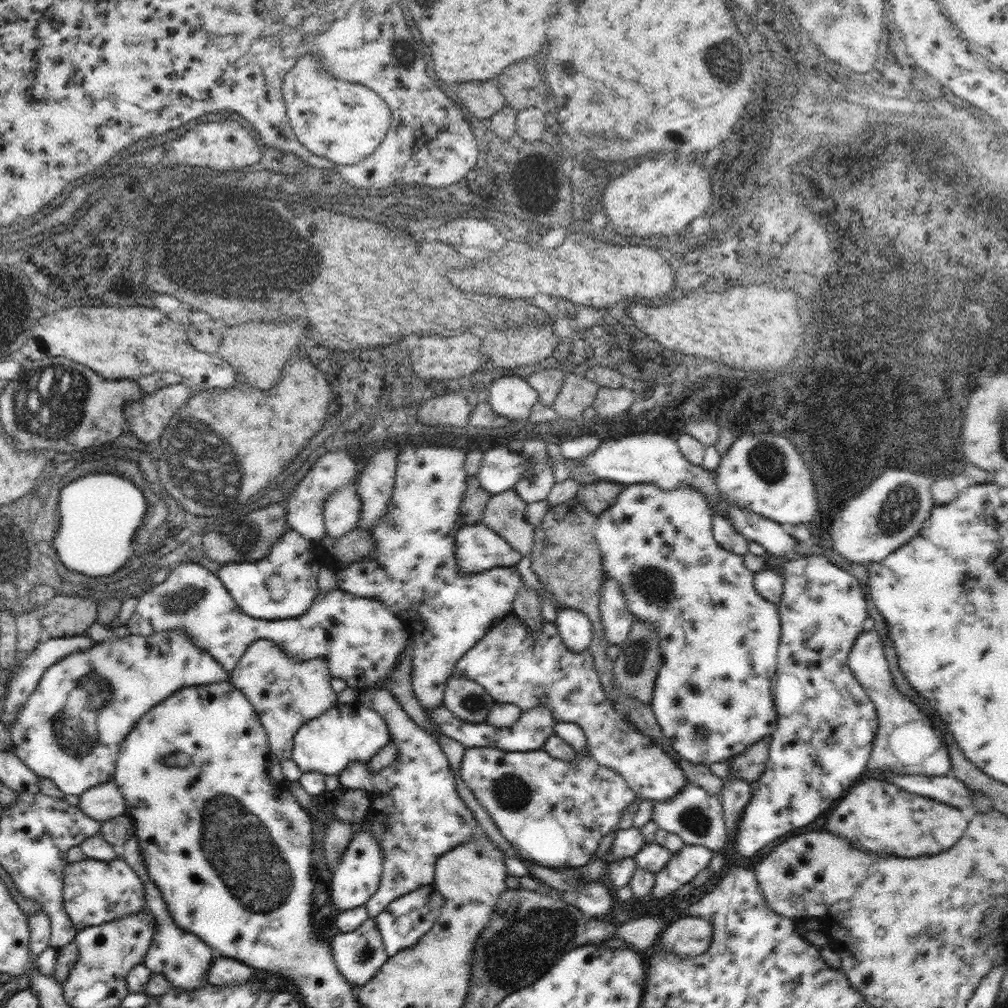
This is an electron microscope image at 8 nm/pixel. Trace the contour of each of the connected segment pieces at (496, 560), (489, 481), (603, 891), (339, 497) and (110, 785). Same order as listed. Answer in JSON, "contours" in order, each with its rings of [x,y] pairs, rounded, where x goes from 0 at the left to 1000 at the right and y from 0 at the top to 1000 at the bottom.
{"contours":[[[[479,518],[459,522],[451,528],[451,562],[457,569],[469,571],[491,563],[509,563],[517,550]]],[[[489,444],[479,448],[471,474],[475,482],[489,492],[509,486],[519,468],[525,464],[529,464],[529,460],[525,460],[519,450],[511,450],[503,444]]],[[[578,877],[578,881],[572,885],[570,899],[580,911],[596,911],[608,903],[610,893],[610,885],[604,877]]],[[[354,478],[340,484],[340,488],[332,488],[328,494],[324,494],[324,500],[320,502],[324,532],[334,536],[340,530],[352,526],[352,518],[356,516],[356,506],[358,498],[354,496]]],[[[110,774],[110,776],[102,776],[102,778],[96,778],[88,784],[84,784],[78,790],[78,802],[82,808],[86,808],[88,812],[102,817],[104,813],[124,808],[124,794],[122,794],[116,778]]]]}

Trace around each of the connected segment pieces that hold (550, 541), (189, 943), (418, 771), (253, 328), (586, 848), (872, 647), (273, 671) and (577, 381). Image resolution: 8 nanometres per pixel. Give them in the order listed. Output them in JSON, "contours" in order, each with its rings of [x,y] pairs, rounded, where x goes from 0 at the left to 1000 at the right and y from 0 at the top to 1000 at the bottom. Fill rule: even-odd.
{"contours":[[[[555,498],[551,502],[543,504],[543,510],[539,512],[539,518],[531,524],[529,528],[529,546],[527,546],[527,563],[533,569],[533,573],[545,583],[545,587],[559,599],[559,603],[568,603],[572,607],[578,607],[588,621],[588,633],[586,633],[586,641],[582,643],[588,649],[588,657],[590,657],[590,667],[594,669],[594,679],[600,687],[602,692],[610,692],[610,696],[622,704],[622,710],[626,714],[626,718],[632,722],[632,726],[640,732],[644,732],[646,736],[650,736],[654,740],[654,744],[658,744],[664,752],[668,752],[672,756],[672,760],[678,764],[682,778],[689,778],[693,782],[699,782],[699,786],[703,788],[713,788],[717,782],[717,774],[707,770],[703,766],[703,760],[699,758],[688,758],[680,752],[676,752],[664,738],[664,734],[656,728],[656,722],[652,718],[652,712],[646,706],[646,700],[638,700],[638,698],[630,698],[630,694],[620,694],[614,692],[608,687],[608,679],[606,679],[606,665],[608,665],[608,657],[602,653],[600,645],[604,641],[604,635],[600,633],[600,625],[598,625],[598,617],[596,617],[596,607],[594,607],[594,595],[596,595],[596,583],[600,577],[600,567],[598,567],[598,560],[596,560],[596,548],[592,544],[590,538],[590,522],[592,522],[592,512],[578,500],[574,498]]],[[[134,829],[130,833],[126,833],[126,837],[120,839],[118,849],[140,871],[140,875],[144,879],[144,893],[146,893],[148,905],[156,911],[156,927],[152,929],[152,933],[148,937],[148,942],[146,942],[146,948],[144,948],[142,958],[148,964],[152,964],[152,966],[162,966],[172,976],[172,980],[182,980],[182,982],[188,982],[188,984],[189,982],[203,980],[207,976],[207,972],[205,972],[207,960],[209,960],[209,956],[213,952],[211,950],[211,942],[201,933],[195,933],[191,925],[184,925],[184,923],[176,921],[176,917],[168,909],[168,903],[166,903],[166,899],[164,899],[164,895],[160,891],[160,885],[156,883],[156,879],[150,875],[150,871],[144,865],[144,859],[142,859],[142,853],[140,853],[140,847],[138,847],[138,841],[136,841],[136,831]]],[[[364,683],[358,687],[358,694],[368,704],[378,708],[388,726],[388,736],[394,742],[390,758],[378,764],[366,762],[362,754],[352,754],[336,766],[340,784],[360,784],[368,790],[364,810],[354,817],[346,817],[346,823],[350,829],[358,825],[368,827],[378,843],[380,863],[376,881],[362,897],[366,911],[372,911],[390,893],[412,885],[414,881],[426,879],[432,871],[432,855],[453,837],[465,833],[465,829],[473,825],[475,817],[469,813],[451,784],[449,766],[443,752],[436,744],[436,734],[404,712],[386,687],[378,683]]],[[[295,315],[289,321],[257,321],[245,319],[241,323],[221,323],[221,337],[217,341],[217,353],[233,367],[245,385],[267,389],[279,377],[283,359],[291,353],[303,333],[303,315]]],[[[461,742],[457,772],[507,839],[507,847],[521,857],[533,857],[547,863],[563,863],[584,857],[594,833],[604,823],[610,823],[614,808],[630,792],[630,786],[622,780],[618,770],[614,770],[608,762],[592,758],[580,746],[572,746],[570,752],[564,754],[555,754],[545,750],[541,744],[501,746],[495,742]]],[[[868,625],[854,627],[842,647],[842,667],[856,683],[858,690],[870,708],[870,728],[866,734],[862,764],[884,764],[890,768],[916,768],[916,770],[941,770],[943,754],[939,740],[932,726],[926,722],[922,710],[914,708],[896,688],[886,681],[880,657],[876,653],[876,637]]],[[[269,635],[251,637],[227,667],[227,677],[249,698],[253,710],[265,726],[267,744],[275,750],[275,754],[289,752],[289,734],[299,718],[334,700],[334,690],[330,688],[326,675],[328,669],[324,655],[313,653],[305,657],[293,657],[283,651]]],[[[561,371],[559,383],[549,399],[549,407],[553,411],[553,419],[570,417],[580,405],[584,405],[592,393],[594,381],[574,375],[570,371]]]]}

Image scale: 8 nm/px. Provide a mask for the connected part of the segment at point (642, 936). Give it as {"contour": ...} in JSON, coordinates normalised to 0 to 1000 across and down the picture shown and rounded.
{"contour":[[[638,909],[634,913],[622,915],[614,919],[612,931],[618,931],[620,935],[628,937],[634,944],[640,944],[648,937],[652,937],[656,925],[662,921],[664,915],[658,913],[658,909]]]}

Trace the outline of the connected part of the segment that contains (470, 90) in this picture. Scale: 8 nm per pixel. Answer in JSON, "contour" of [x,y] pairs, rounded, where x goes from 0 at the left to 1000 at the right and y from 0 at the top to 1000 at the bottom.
{"contour":[[[459,81],[453,87],[453,97],[461,107],[459,113],[473,119],[485,119],[501,105],[501,97],[491,81]]]}

